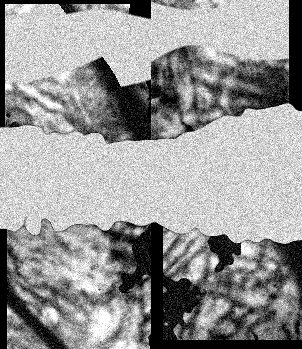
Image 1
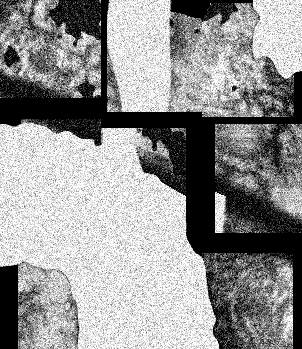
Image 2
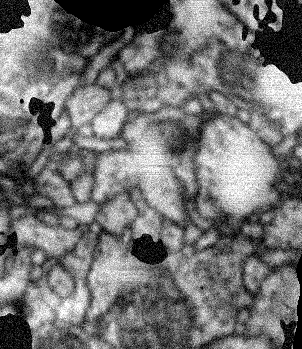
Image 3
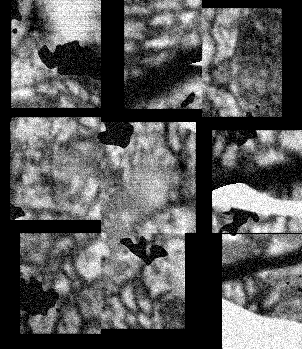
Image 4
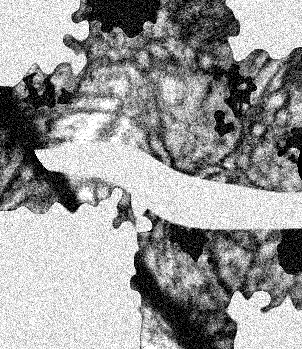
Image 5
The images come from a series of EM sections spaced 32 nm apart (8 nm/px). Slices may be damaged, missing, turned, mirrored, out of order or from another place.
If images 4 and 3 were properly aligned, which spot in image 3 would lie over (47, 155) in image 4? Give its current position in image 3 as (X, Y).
(2, 71)

